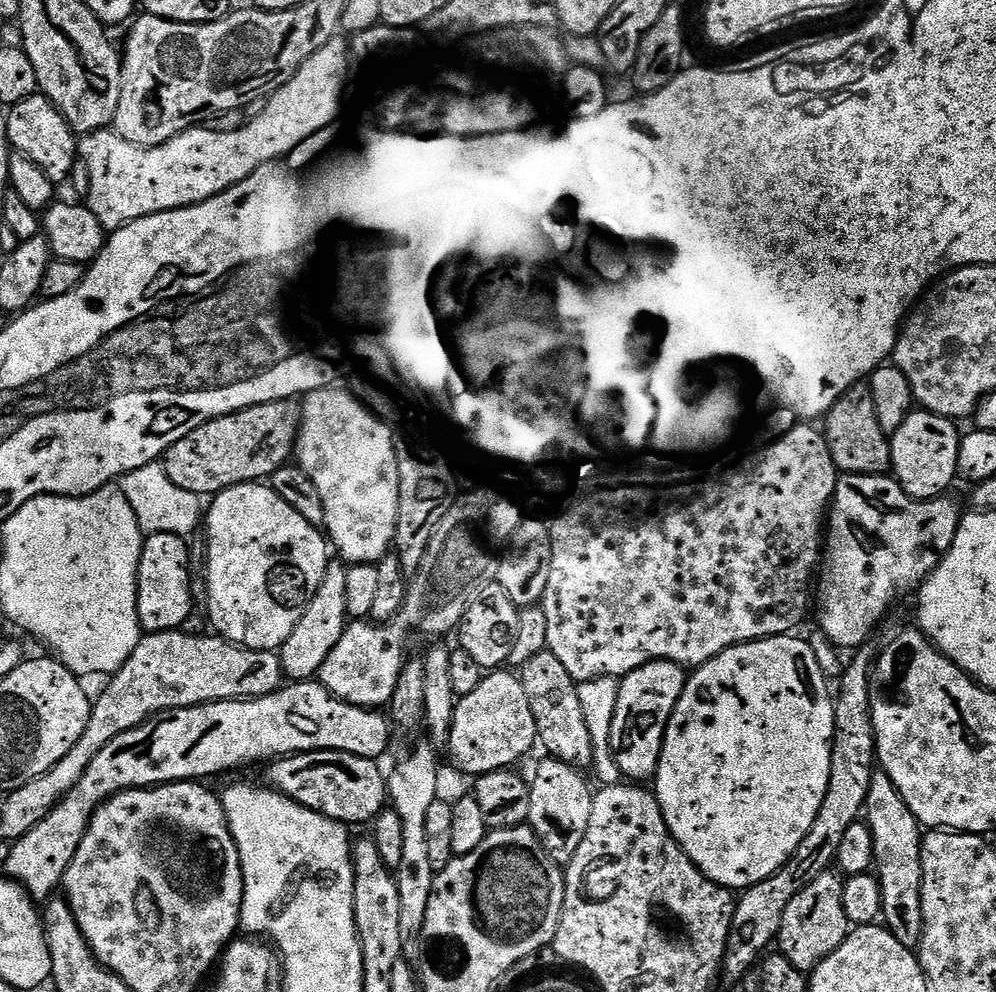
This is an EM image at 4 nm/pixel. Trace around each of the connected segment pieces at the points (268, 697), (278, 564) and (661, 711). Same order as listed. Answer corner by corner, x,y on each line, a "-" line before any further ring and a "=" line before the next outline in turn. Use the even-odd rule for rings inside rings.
315,679
289,683
276,692
256,696
253,700
216,700
212,704
195,704
189,708
159,712
138,727
126,730
126,734
118,734
118,738
98,750
98,758
90,762
86,774
82,774
80,781
69,790
67,796
42,818
42,822
38,822
38,826
34,826
34,830
30,830
9,847
8,857
2,865
3,871
8,871
5,872
7,879
15,880
33,901
47,901
55,893
52,891
61,887
93,813
111,796
128,792
131,788
200,782
205,779
203,776
220,776
223,772
232,772
247,764
264,766
273,760
296,756
299,752
345,752
358,758
379,761
380,755
388,748
388,728
390,729
389,721
385,717
384,721
380,714
371,708
359,708
356,704
339,700
=
267,483
230,486
215,493
210,503
202,520
207,553
207,619
232,644
276,652
290,638
290,630
298,626
298,618
302,618
322,582
330,563
329,545
317,525
306,522
302,514
282,502
=
669,660
650,662
620,680
610,742
621,777
632,782
648,782
655,777
660,765
666,726
674,714
674,706
678,706
678,698
682,698
685,683
685,669

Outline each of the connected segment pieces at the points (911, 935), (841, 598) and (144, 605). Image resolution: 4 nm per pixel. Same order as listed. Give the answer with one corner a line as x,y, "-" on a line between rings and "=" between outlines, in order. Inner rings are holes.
883,770
872,774
866,805
866,823
874,838
874,872
882,886
883,923
894,934
894,938
902,942
902,946
919,949
924,934
922,842
925,833
920,820
914,818
910,806
906,806
898,786
894,786
892,779
=
844,474
836,481
830,511
826,517
826,555
818,572
818,612
820,628
832,644
858,650
873,639
872,631
892,608
892,600
917,591
932,575
944,555
952,549
960,530
962,511
949,498
916,500
891,475
853,476
=
154,533
145,539
136,575
136,610
140,627
145,633
179,629
180,624
193,615
188,551
189,545
183,536

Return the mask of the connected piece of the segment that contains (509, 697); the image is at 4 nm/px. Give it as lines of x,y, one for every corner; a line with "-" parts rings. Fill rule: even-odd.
492,670
482,682
478,682
474,691
459,697
446,752
447,755
452,755
458,771
465,772
469,778
475,778
484,776
487,772
511,769
532,747
535,749
537,744
534,714
530,714
530,702
526,702
526,690
522,690
519,675
508,670

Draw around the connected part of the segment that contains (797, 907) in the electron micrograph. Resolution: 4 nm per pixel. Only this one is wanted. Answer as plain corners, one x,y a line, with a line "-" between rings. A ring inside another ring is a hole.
829,870
823,872
806,890
794,894
790,906
786,906
786,914
782,914
780,934
778,937
779,955
786,957
798,970
810,974
842,942
847,938
850,925
846,918
846,906
842,904
845,877
839,871

